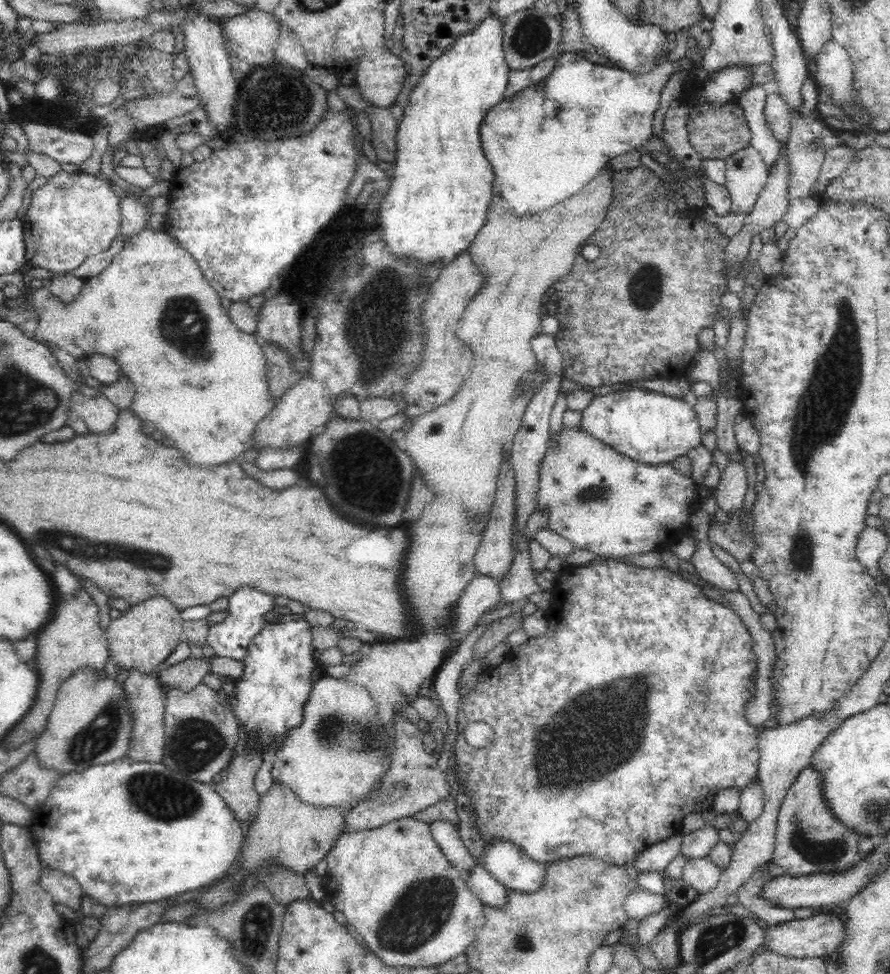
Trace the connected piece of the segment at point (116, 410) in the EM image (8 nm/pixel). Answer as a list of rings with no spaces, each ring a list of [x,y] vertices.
[[[100,393],[97,397],[90,397],[84,404],[73,405],[72,411],[84,420],[90,432],[101,434],[114,432],[122,410]]]

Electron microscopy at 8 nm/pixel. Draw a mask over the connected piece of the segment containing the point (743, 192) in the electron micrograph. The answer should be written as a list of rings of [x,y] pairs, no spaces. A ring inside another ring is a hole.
[[[752,145],[738,150],[724,159],[726,165],[725,187],[735,210],[748,213],[764,187],[768,167]]]

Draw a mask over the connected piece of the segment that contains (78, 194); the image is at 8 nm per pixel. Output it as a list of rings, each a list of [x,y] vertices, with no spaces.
[[[90,174],[52,176],[31,194],[30,209],[23,222],[25,260],[31,267],[46,268],[56,274],[78,268],[86,258],[110,248],[119,234],[120,206],[110,186]]]

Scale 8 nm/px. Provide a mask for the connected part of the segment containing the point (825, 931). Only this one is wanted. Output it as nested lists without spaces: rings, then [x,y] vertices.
[[[816,912],[812,917],[806,920],[792,920],[786,924],[768,927],[766,932],[766,946],[768,950],[774,951],[776,955],[782,955],[789,958],[798,957],[825,957],[838,948],[846,944],[846,928],[842,925],[842,918],[826,916]]]

